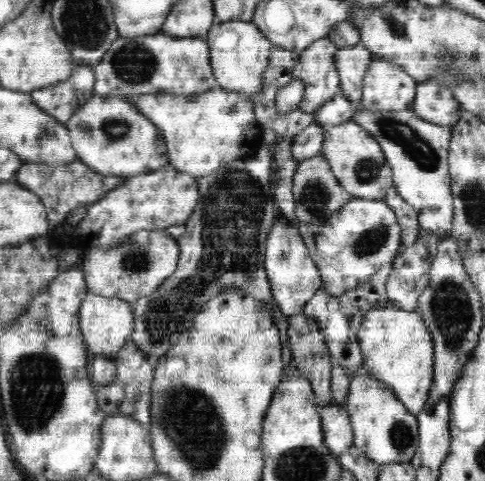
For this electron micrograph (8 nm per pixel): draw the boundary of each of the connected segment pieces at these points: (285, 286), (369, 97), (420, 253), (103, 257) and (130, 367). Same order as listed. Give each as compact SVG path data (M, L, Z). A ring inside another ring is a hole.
M274 222L274 228L268 232L265 248L265 272L271 283L272 297L287 317L303 313L304 306L323 286L320 271L309 256L309 250L298 229L290 222Z
M374 58L366 71L363 98L356 109L374 112L410 109L418 84L399 64Z
M421 227L420 232L418 232L418 240L412 246L400 250L396 255L396 258L391 263L393 269L386 281L388 302L392 306L407 312L417 311L419 297L428 284L431 262L436 256L440 239L432 230Z
M138 230L116 248L89 247L82 258L82 269L90 293L134 303L139 298L152 295L174 274L179 256L178 241L168 236L164 230Z
M131 341L117 352L114 358L117 377L112 384L97 387L95 393L99 404L106 414L123 413L138 420L140 424L149 426L151 422L151 384L155 370L150 366L148 357Z

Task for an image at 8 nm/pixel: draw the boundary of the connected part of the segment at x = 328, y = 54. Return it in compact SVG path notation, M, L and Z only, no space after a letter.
M324 36L299 52L292 75L305 83L306 93L299 104L302 112L318 111L339 92L339 72L335 67L335 52L339 49L336 47L328 36Z

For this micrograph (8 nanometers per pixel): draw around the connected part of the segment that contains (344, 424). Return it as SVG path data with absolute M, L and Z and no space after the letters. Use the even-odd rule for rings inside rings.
M332 404L320 408L324 444L338 456L353 445L353 429L344 404Z

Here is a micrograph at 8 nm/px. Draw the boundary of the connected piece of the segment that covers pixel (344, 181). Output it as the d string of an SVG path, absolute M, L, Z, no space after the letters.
M352 118L326 128L321 152L327 157L340 186L354 198L382 200L387 189L393 186L393 172L378 141Z

